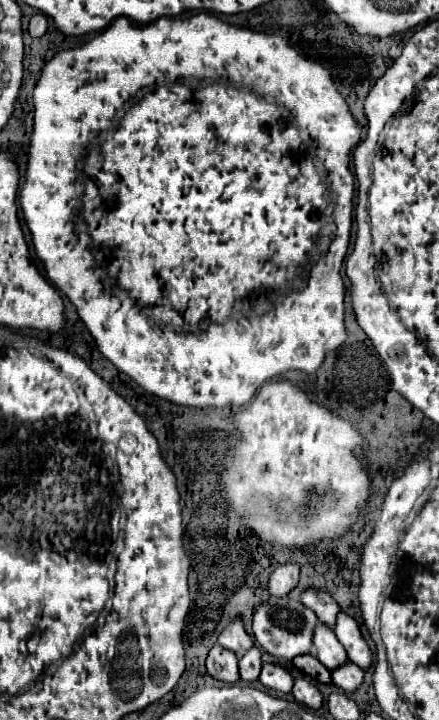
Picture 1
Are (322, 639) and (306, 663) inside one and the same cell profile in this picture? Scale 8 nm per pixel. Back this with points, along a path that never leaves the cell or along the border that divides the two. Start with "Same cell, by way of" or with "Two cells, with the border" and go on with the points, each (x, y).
Two cells, with the border (313, 652), (314, 655), (316, 655), (316, 657), (331, 671)

